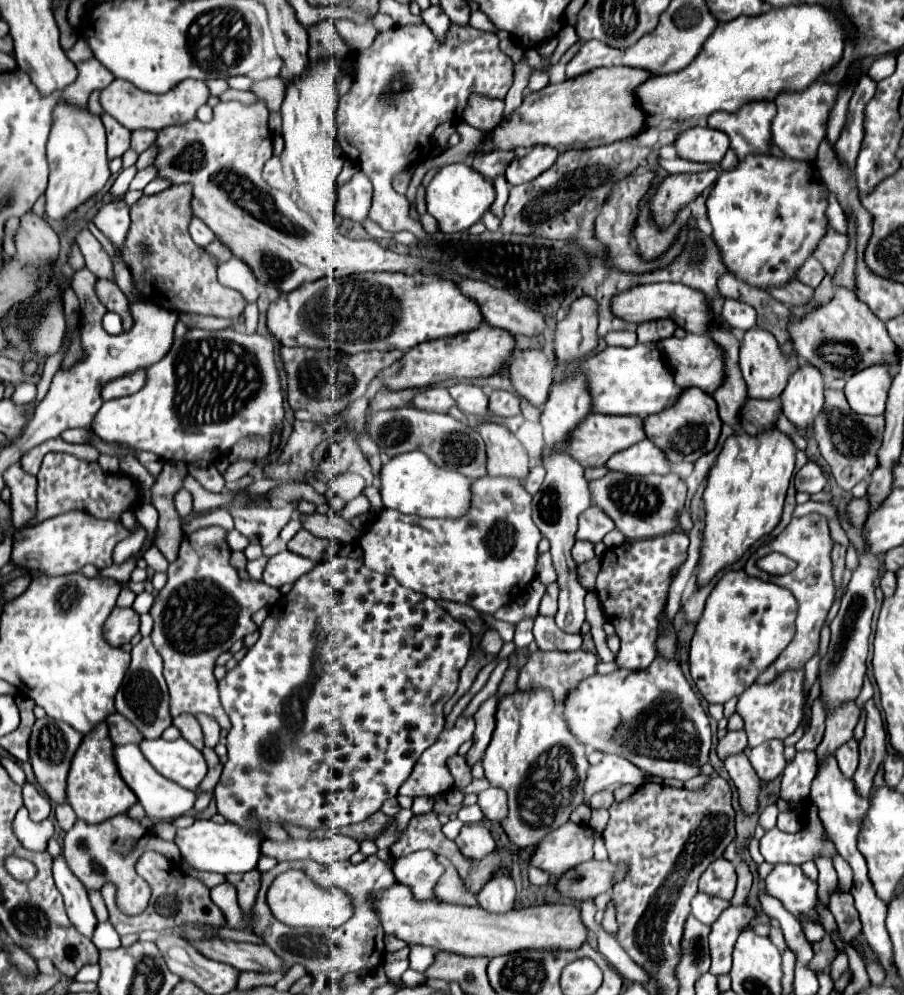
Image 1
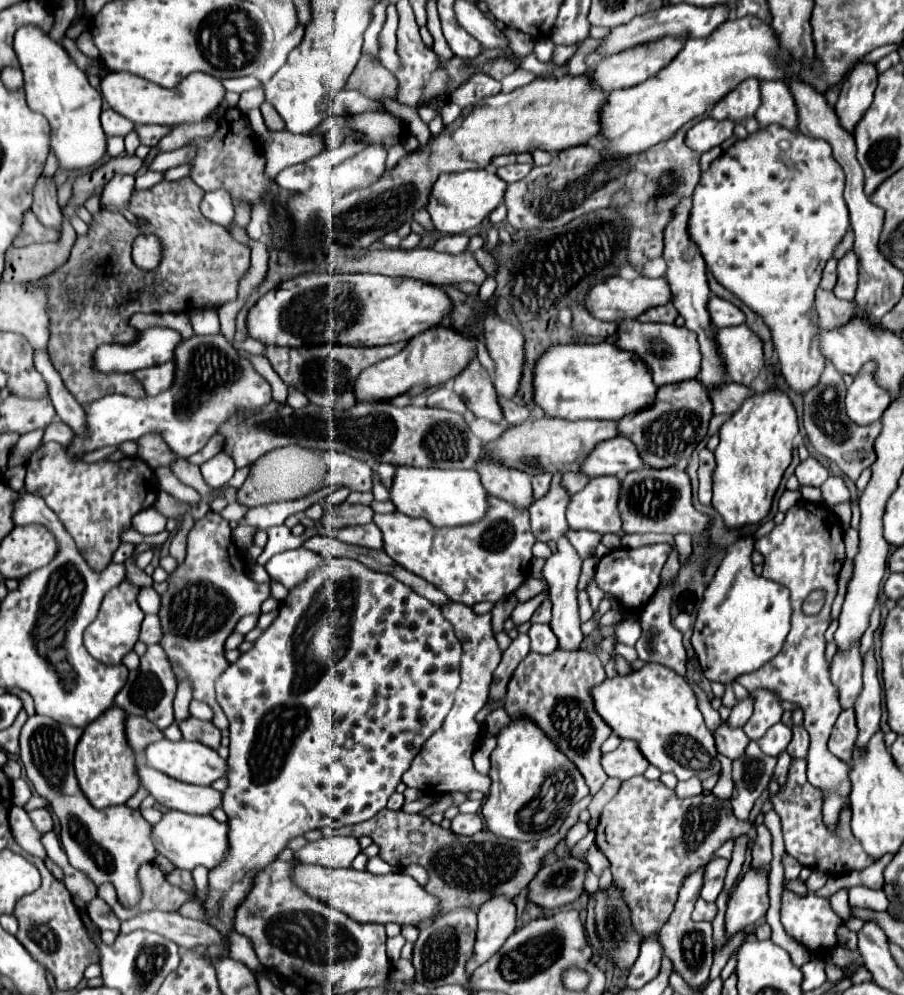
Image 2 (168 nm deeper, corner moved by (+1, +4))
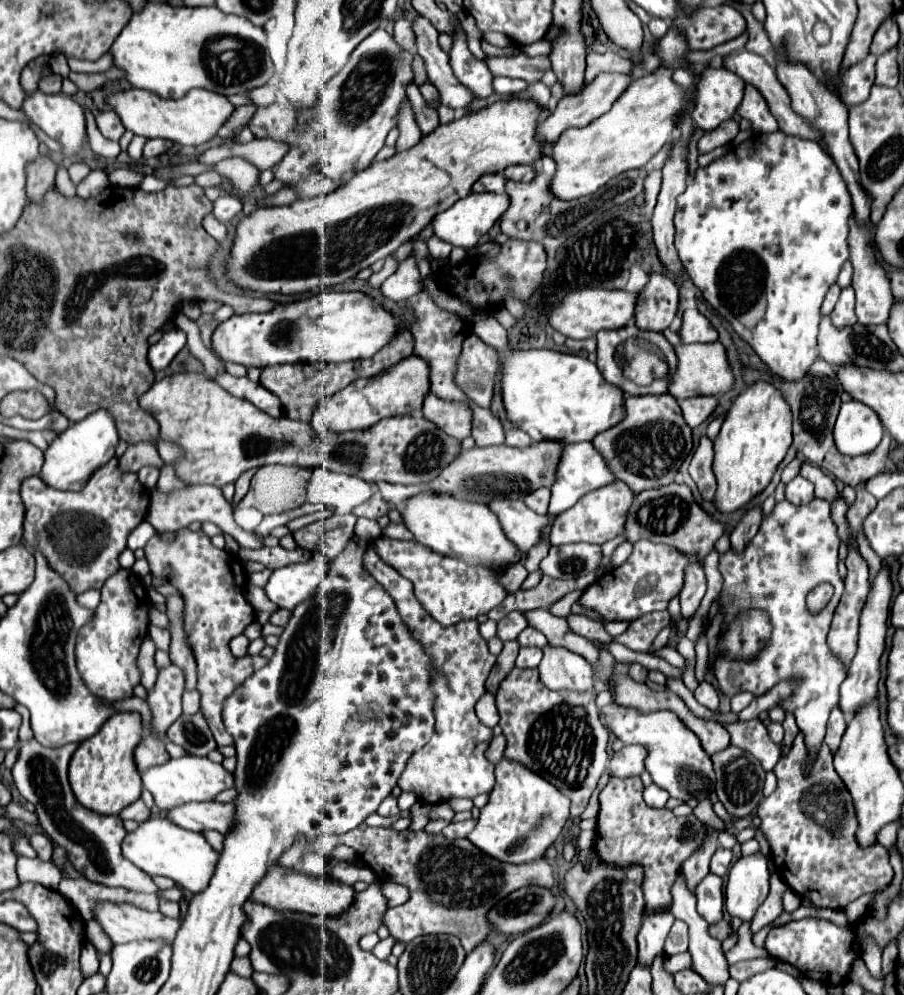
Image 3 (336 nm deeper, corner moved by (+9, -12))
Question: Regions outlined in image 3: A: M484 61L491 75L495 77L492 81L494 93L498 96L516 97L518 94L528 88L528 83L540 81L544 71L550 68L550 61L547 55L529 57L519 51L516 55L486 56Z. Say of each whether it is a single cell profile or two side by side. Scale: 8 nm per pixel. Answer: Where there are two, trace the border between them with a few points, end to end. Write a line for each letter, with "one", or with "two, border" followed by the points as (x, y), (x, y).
A: two, border (495, 78), (508, 76), (522, 78), (528, 82)

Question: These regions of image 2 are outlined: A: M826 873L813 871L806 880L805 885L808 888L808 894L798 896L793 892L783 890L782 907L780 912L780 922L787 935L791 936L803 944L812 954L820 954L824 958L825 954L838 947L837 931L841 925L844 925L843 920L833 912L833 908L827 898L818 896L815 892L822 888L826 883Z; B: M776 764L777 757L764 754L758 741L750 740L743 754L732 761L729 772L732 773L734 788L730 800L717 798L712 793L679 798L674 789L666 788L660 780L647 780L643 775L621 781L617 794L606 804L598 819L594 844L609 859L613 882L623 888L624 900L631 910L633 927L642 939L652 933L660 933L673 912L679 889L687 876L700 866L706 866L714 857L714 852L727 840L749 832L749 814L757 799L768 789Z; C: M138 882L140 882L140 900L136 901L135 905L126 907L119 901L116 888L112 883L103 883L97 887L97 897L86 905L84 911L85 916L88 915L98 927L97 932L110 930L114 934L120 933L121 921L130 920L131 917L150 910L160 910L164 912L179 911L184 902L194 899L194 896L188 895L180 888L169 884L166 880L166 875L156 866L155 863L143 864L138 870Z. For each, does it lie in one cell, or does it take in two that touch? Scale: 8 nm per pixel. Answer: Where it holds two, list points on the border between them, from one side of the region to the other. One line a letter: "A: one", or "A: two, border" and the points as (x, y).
A: one
B: two, border (730, 800), (732, 812), (739, 819), (747, 821)
C: two, border (97, 897), (112, 910), (120, 921)

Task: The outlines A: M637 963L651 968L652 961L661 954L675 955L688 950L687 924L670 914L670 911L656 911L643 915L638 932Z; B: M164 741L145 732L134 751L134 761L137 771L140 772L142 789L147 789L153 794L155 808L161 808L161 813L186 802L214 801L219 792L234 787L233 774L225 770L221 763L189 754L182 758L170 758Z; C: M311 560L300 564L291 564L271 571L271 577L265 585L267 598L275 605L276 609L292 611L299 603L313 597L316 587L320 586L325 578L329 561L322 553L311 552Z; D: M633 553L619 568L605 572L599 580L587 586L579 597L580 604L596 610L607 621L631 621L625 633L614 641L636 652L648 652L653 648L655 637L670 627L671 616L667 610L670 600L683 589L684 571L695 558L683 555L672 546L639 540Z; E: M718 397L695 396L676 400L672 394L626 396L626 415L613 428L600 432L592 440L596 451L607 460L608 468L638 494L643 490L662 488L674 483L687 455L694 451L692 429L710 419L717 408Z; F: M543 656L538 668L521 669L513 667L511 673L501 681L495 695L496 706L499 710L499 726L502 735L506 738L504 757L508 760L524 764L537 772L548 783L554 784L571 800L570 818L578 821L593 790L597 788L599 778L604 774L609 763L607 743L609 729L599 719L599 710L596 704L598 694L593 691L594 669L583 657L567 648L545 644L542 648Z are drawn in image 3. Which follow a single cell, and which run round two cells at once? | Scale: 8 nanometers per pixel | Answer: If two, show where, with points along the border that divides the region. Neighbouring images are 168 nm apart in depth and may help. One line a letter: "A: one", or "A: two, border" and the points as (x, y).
A: two, border (676, 919), (671, 925), (663, 944), (665, 953)
B: two, border (170, 758), (162, 763), (151, 765), (140, 773)
C: one
D: two, border (666, 610), (651, 611), (631, 621)
E: two, border (678, 400), (683, 419), (691, 429)
F: two, border (538, 668), (539, 678), (551, 689), (592, 690)

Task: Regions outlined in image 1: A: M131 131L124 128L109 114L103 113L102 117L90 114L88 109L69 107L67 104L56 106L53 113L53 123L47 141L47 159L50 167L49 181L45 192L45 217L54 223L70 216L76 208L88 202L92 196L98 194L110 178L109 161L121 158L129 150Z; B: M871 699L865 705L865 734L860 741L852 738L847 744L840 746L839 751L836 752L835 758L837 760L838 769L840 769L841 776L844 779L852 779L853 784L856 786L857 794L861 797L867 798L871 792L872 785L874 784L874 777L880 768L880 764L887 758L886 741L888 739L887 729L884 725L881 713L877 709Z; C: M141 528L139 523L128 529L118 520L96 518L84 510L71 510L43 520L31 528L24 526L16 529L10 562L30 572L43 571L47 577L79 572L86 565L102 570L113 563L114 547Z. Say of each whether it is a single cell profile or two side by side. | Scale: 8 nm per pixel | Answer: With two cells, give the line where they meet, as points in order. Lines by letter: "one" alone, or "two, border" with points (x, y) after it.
A: two, border (101, 117), (100, 121), (106, 137), (106, 158), (108, 161)
B: two, border (859, 741), (858, 763), (851, 778)
C: one

